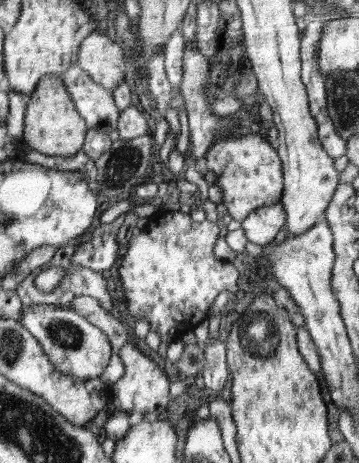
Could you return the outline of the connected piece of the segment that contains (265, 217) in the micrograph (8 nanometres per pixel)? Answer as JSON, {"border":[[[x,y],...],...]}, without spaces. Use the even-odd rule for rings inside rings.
{"border":[[[282,198],[276,201],[274,205],[258,208],[250,213],[242,222],[247,241],[254,242],[258,246],[265,246],[273,242],[274,238],[280,232],[286,222],[286,211]]]}

